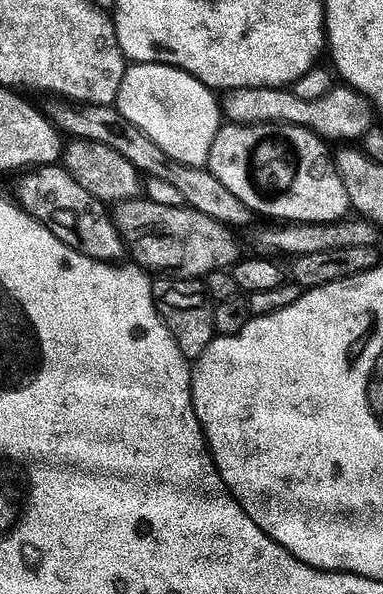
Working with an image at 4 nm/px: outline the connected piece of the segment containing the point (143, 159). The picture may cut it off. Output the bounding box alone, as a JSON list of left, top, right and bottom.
[53,105,257,229]

